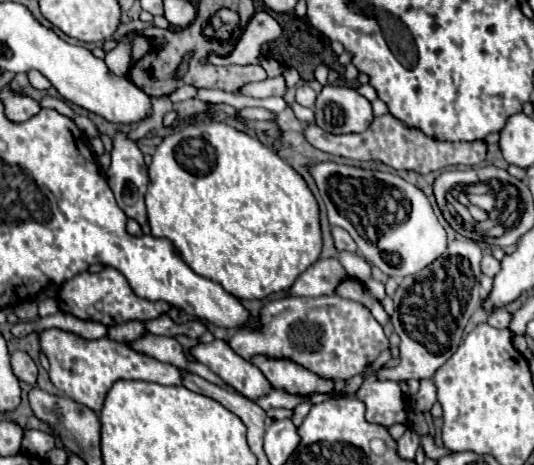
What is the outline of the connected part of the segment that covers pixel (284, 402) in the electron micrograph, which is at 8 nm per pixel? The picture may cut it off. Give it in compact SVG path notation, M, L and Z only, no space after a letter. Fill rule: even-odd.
M272 389L266 397L260 397L258 399L258 405L268 411L268 409L274 409L274 407L286 407L286 409L294 409L298 403L302 401L310 401L310 403L322 403L324 399L328 399L328 395L312 395L312 397L300 397L300 395L288 395L284 391L278 391L278 389Z

